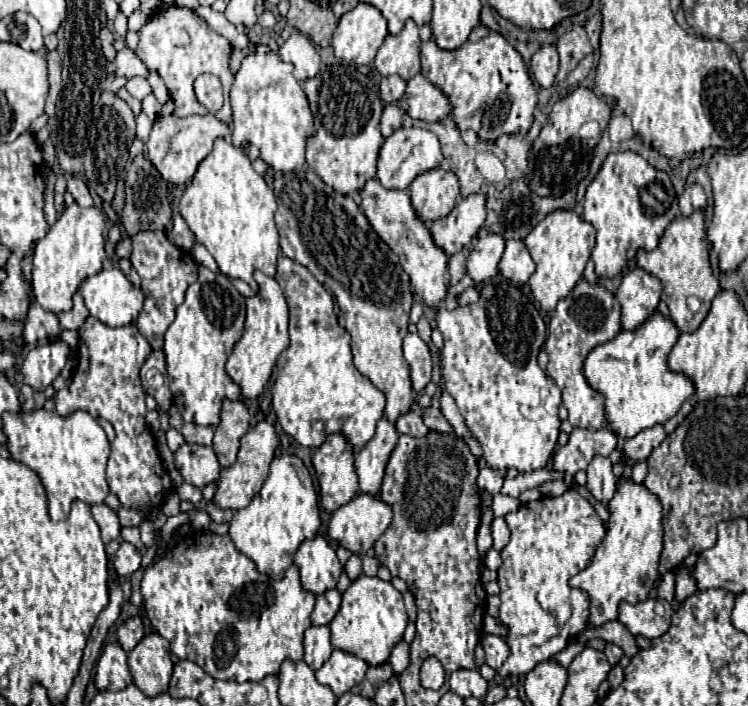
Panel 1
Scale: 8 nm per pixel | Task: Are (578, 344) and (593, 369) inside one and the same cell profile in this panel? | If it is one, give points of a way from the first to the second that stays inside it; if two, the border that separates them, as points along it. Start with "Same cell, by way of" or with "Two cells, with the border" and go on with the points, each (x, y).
Two cells, with the border (607, 427), (604, 397), (588, 384), (583, 373), (583, 363), (586, 356), (596, 346), (613, 340), (623, 329)

